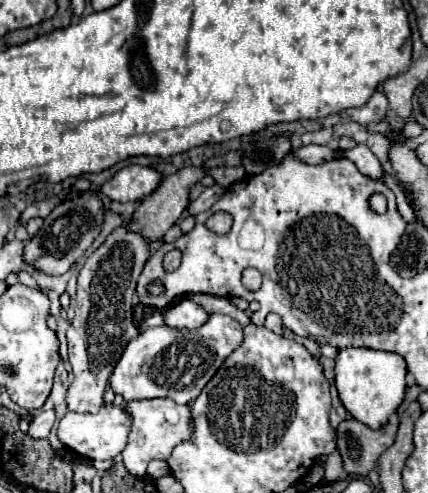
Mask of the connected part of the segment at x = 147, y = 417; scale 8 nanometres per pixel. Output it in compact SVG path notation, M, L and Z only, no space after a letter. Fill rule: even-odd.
M144 399L144 401L130 401L128 411L132 413L134 419L128 445L121 456L127 471L136 477L146 475L146 467L150 463L150 451L152 459L166 459L178 443L192 439L190 405L178 405L172 399Z

